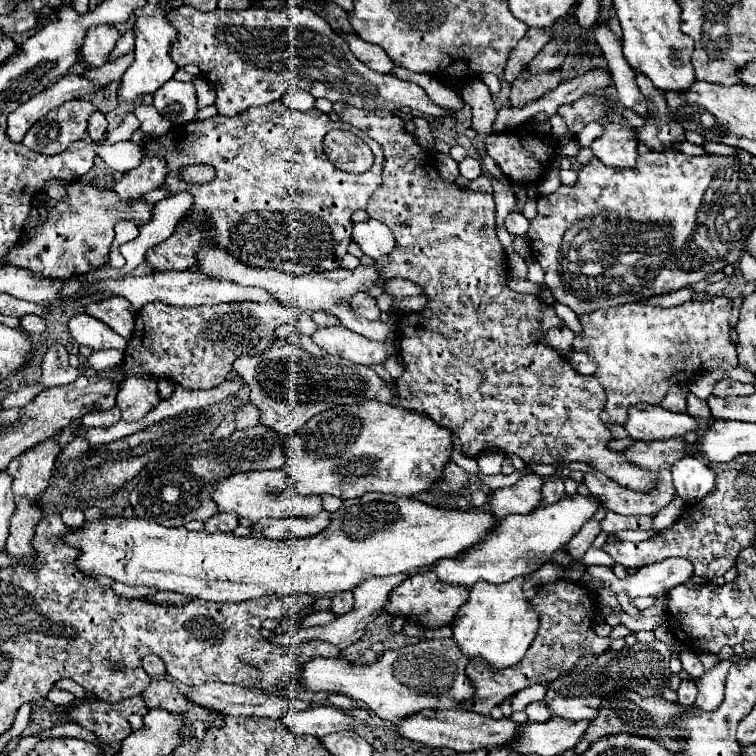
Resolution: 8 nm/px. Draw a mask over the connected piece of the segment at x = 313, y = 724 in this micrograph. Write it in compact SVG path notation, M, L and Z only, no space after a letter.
M289 711L287 715L283 715L283 725L293 731L295 735L315 735L315 737L323 737L327 733L333 731L341 731L341 729L353 729L353 717L345 715L343 711Z

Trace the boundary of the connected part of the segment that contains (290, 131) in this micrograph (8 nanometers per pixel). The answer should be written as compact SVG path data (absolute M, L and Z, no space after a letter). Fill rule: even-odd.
M277 99L275 103L269 103L269 105L263 105L263 107L251 107L251 111L243 111L243 115L235 115L235 117L231 117L231 119L227 119L227 117L223 117L223 115L215 115L215 117L209 117L209 119L205 119L205 121L199 121L199 119L197 119L197 121L191 121L191 123L187 123L187 125L171 127L171 129L169 129L167 133L163 133L163 135L147 137L147 143L143 143L143 155L165 159L167 171L169 171L167 177L165 177L165 181L163 181L163 185L161 185L159 189L169 191L171 195L177 195L177 193L181 193L181 191L189 191L189 193L195 197L193 207L191 207L191 209L187 211L187 215L183 217L183 223L179 223L179 225L175 227L173 235L147 251L147 255L145 255L145 265L149 267L149 271L191 271L191 269L195 271L197 253L199 253L199 247L201 247L205 241L209 241L209 243L213 243L215 247L227 251L229 255L237 257L237 259L243 261L245 265L261 267L261 269L277 269L277 271L283 271L283 273L297 273L297 275L301 275L301 273L313 273L313 271L323 273L323 271L331 271L331 269L339 267L343 255L347 253L347 245L349 245L349 241L351 241L351 227L353 227L351 215L353 215L353 211L367 207L369 197L371 197L373 191L381 185L381 173L383 173L383 151L381 151L381 145L375 143L375 141L371 141L371 139L367 141L367 145L373 149L375 163L373 163L373 167L371 167L369 171L359 173L359 175L355 175L355 173L345 173L345 171L337 169L337 167L329 161L329 157L327 157L325 151L323 151L323 137L325 137L331 129L343 129L343 127L349 127L349 125L345 125L343 121L335 121L335 123L333 123L327 113L321 113L321 111L317 111L317 109L311 109L311 111L301 113L301 111L289 109L283 99ZM189 163L209 163L209 165L213 165L213 167L217 169L217 177L215 177L211 183L207 183L207 185L189 185L189 183L185 183L185 181L179 177L181 165L189 165Z

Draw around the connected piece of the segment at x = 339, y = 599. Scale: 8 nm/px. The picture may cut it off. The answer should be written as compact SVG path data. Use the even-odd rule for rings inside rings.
M343 591L343 593L339 593L339 595L333 597L333 613L335 615L345 615L345 613L351 611L353 603L355 603L353 591Z

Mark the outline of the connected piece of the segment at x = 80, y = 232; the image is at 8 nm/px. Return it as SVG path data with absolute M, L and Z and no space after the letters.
M83 181L71 185L71 193L49 209L47 221L31 221L25 225L25 243L15 245L7 253L7 263L15 267L25 267L39 275L51 279L71 279L81 277L93 269L99 269L109 259L109 247L113 243L113 227L121 219L133 219L139 227L149 223L151 205L139 199L135 205L125 205L115 191L101 191Z

